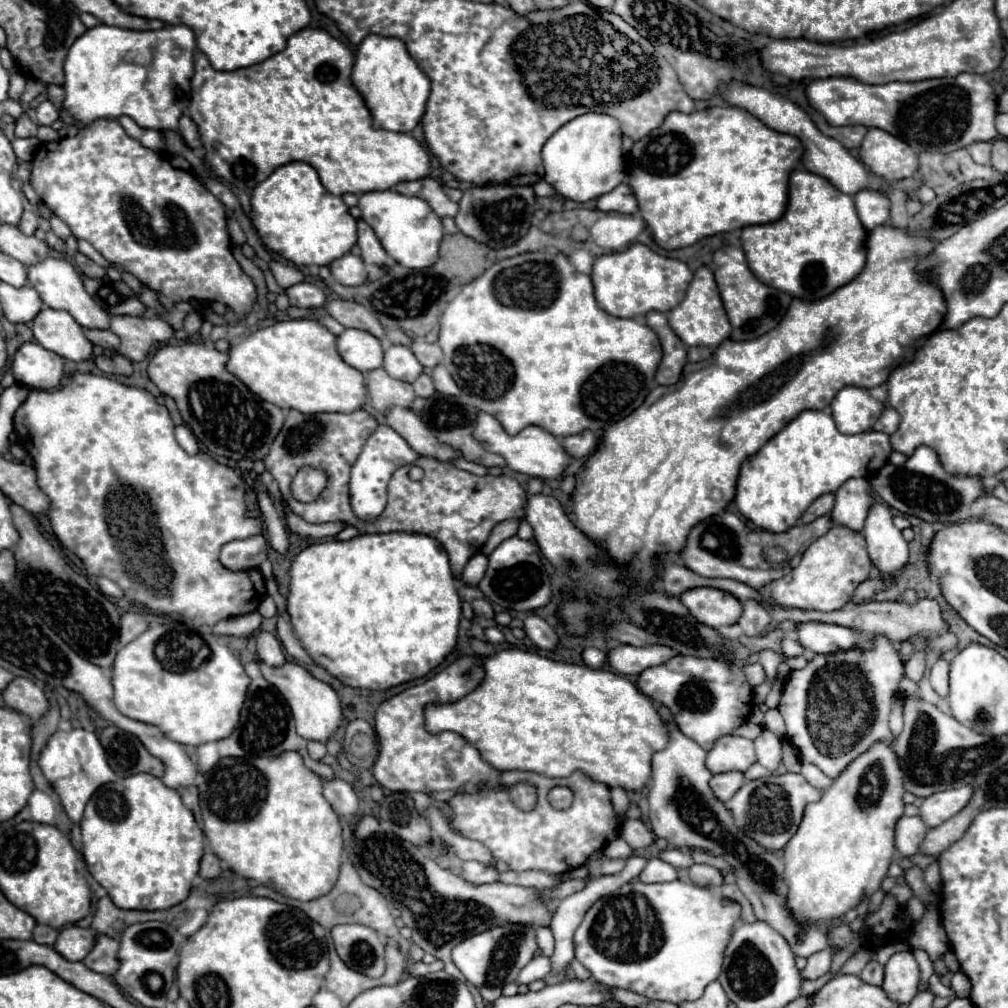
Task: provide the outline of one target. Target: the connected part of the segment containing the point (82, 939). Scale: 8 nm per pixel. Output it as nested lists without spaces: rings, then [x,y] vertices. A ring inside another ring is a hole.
[[[66,927],[60,931],[54,949],[70,961],[82,961],[88,953],[90,947],[94,947],[94,937],[96,933],[92,933],[90,929],[82,929],[82,927]]]

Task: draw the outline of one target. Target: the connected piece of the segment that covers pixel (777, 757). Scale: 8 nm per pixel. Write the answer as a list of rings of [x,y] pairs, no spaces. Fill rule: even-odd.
[[[764,729],[756,737],[754,743],[756,743],[756,759],[758,759],[758,763],[762,767],[766,767],[770,773],[776,771],[780,761],[782,761],[782,743],[780,743],[780,739],[772,731]]]

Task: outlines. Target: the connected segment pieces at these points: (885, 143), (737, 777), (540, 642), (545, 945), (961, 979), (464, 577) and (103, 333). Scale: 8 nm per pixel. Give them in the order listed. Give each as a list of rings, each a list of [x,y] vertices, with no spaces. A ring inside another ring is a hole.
[[[868,129],[860,147],[860,159],[872,173],[886,181],[908,179],[918,171],[918,155],[882,129]]]
[[[730,771],[730,773],[714,775],[710,785],[712,785],[714,793],[718,795],[718,799],[728,801],[744,785],[744,781],[746,781],[746,777],[744,777],[742,771]]]
[[[534,613],[524,617],[524,631],[538,649],[554,649],[558,645],[558,635],[552,631],[552,627]]]
[[[538,927],[536,929],[536,943],[538,943],[538,949],[542,955],[550,957],[552,951],[554,951],[554,937],[552,937],[552,931],[548,927]]]
[[[962,971],[954,973],[952,989],[956,991],[956,997],[970,997],[970,979]]]
[[[476,553],[470,557],[464,571],[460,573],[460,581],[468,587],[478,587],[484,573],[486,573],[486,557],[482,553]]]
[[[84,327],[84,335],[94,345],[100,345],[104,349],[116,349],[118,347],[118,337],[108,329],[88,329],[88,327]]]

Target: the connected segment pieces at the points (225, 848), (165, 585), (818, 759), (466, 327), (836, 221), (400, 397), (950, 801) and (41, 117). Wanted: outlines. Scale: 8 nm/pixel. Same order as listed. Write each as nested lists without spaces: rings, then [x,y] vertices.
[[[286,751],[270,759],[222,759],[210,773],[198,775],[196,787],[200,789],[204,833],[212,853],[234,873],[254,879],[260,885],[274,887],[282,895],[298,901],[316,899],[334,887],[342,859],[342,825],[322,795],[320,775],[304,767],[296,751]]]
[[[74,373],[74,375],[68,377],[66,385],[58,387],[56,391],[30,389],[26,401],[18,407],[18,411],[14,415],[14,429],[18,433],[18,443],[34,459],[34,469],[36,469],[36,475],[38,475],[38,487],[50,499],[50,509],[48,509],[46,515],[50,519],[50,525],[52,525],[56,537],[60,539],[60,543],[64,547],[74,551],[84,561],[88,575],[92,575],[92,577],[108,577],[108,579],[114,581],[114,571],[116,571],[116,583],[122,587],[122,591],[126,595],[126,597],[122,597],[118,601],[120,607],[126,607],[130,603],[142,603],[142,605],[146,605],[148,609],[152,609],[156,613],[182,615],[182,617],[196,619],[198,623],[204,623],[204,625],[216,625],[222,619],[252,613],[252,611],[258,609],[258,605],[266,597],[266,585],[264,585],[264,579],[262,579],[260,571],[250,569],[250,571],[234,573],[234,571],[228,571],[226,567],[222,567],[220,561],[218,561],[218,555],[220,555],[220,549],[222,549],[224,543],[234,541],[234,539],[248,539],[248,537],[258,535],[258,533],[264,531],[260,519],[246,517],[244,481],[238,477],[238,473],[232,467],[214,461],[204,451],[198,451],[196,455],[188,455],[178,445],[178,441],[174,437],[174,423],[172,423],[166,407],[158,405],[156,399],[152,397],[152,393],[148,393],[146,389],[140,389],[140,387],[122,385],[122,383],[118,383],[118,381],[114,381],[114,379],[106,377],[106,375]]]
[[[876,635],[874,649],[866,651],[854,647],[848,651],[814,655],[814,659],[808,661],[804,669],[792,671],[790,677],[784,681],[778,711],[786,721],[786,737],[798,749],[800,759],[818,765],[828,777],[836,779],[858,755],[868,751],[874,743],[886,743],[886,745],[894,743],[888,721],[890,721],[892,697],[898,695],[898,683],[902,677],[904,677],[904,663],[892,641],[886,639],[884,635]]]
[[[522,253],[516,257],[496,261],[492,267],[488,267],[484,271],[484,275],[480,275],[478,279],[464,285],[460,289],[460,293],[446,305],[446,309],[440,317],[438,345],[444,353],[442,365],[450,371],[452,379],[462,389],[462,393],[478,395],[478,397],[484,397],[490,401],[500,401],[500,411],[494,413],[494,417],[500,421],[500,425],[504,427],[504,431],[508,435],[516,435],[518,431],[522,431],[522,427],[528,427],[528,425],[538,425],[538,427],[550,431],[554,437],[568,437],[568,435],[582,433],[586,429],[606,431],[618,419],[624,419],[626,415],[630,415],[634,409],[638,409],[644,403],[646,395],[656,387],[654,371],[658,369],[658,363],[662,359],[662,347],[660,347],[654,331],[650,331],[650,327],[646,327],[646,323],[642,323],[638,319],[620,319],[620,317],[614,317],[614,315],[608,315],[606,311],[602,311],[596,305],[590,277],[584,273],[578,273],[570,265],[566,255],[562,255],[562,253],[558,253],[558,255]]]
[[[796,169],[790,175],[790,203],[782,219],[766,225],[750,225],[742,229],[742,249],[748,267],[768,287],[784,291],[802,301],[818,301],[834,293],[838,287],[850,283],[866,263],[866,229],[862,227],[854,199],[838,191],[830,181],[806,169]]]
[[[374,369],[374,371],[364,373],[364,379],[366,379],[366,391],[368,391],[370,405],[378,413],[384,415],[386,407],[394,407],[394,405],[410,407],[410,403],[414,399],[414,389],[410,383],[392,379],[382,369]]]
[[[960,787],[960,789],[950,789],[950,791],[940,791],[922,801],[920,809],[920,819],[926,823],[926,827],[938,827],[952,815],[956,815],[972,797],[970,787]]]
[[[42,101],[36,109],[38,125],[52,125],[58,119],[58,109],[50,101]]]

